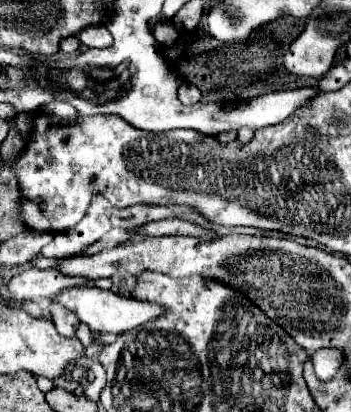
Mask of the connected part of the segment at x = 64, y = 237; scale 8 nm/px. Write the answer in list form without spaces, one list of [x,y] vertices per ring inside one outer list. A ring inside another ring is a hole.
[[[104,198],[95,199],[88,207],[88,213],[84,215],[84,219],[74,225],[72,229],[66,229],[66,231],[60,231],[54,235],[54,241],[48,243],[44,249],[42,249],[42,255],[44,257],[58,257],[58,259],[64,259],[64,257],[70,257],[86,247],[90,247],[92,243],[96,243],[104,233],[108,233],[110,229],[114,227],[122,227],[122,229],[134,229],[134,227],[140,227],[148,221],[156,221],[156,219],[166,219],[166,217],[174,217],[176,213],[186,213],[186,211],[192,211],[184,205],[174,205],[174,207],[150,207],[150,205],[132,205],[132,207],[126,207],[126,209],[116,209]]]

